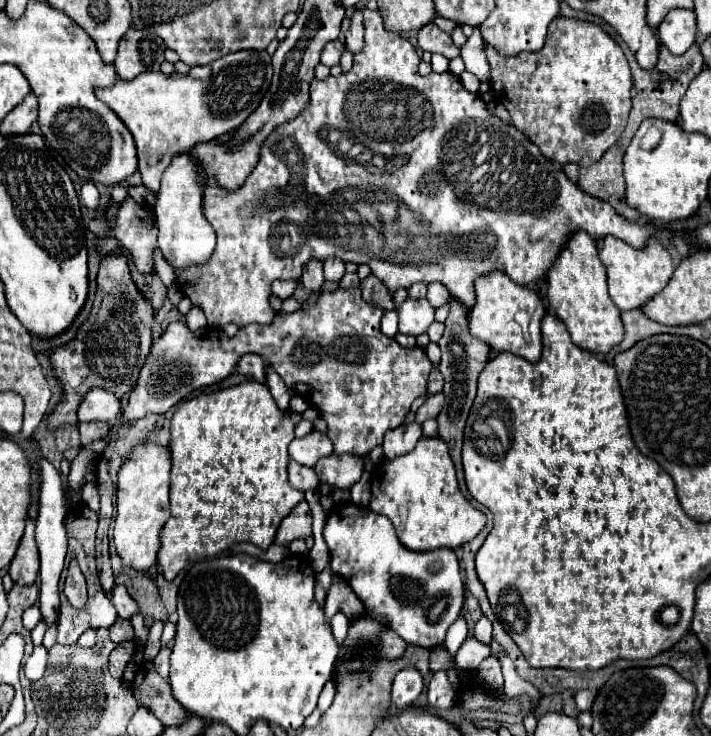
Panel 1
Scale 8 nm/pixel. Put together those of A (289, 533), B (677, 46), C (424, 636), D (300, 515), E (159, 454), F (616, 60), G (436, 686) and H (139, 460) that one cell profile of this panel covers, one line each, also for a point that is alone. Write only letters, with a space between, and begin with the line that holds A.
A D
B
C
E H
F
G

